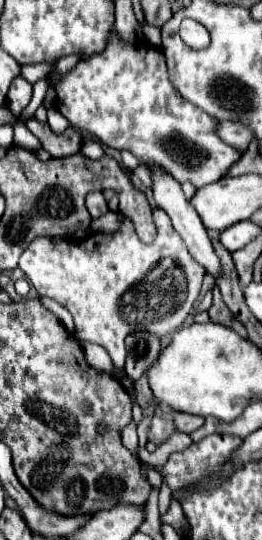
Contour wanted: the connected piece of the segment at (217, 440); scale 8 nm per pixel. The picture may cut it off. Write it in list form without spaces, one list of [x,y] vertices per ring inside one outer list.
[[[209,435],[201,443],[193,443],[191,447],[187,447],[181,453],[171,453],[167,465],[161,467],[159,471],[165,475],[171,491],[177,491],[181,487],[189,487],[189,485],[197,483],[207,473],[219,469],[231,457],[233,449],[239,447],[239,445],[241,445],[241,439],[237,439],[237,437],[231,437],[231,435]]]

